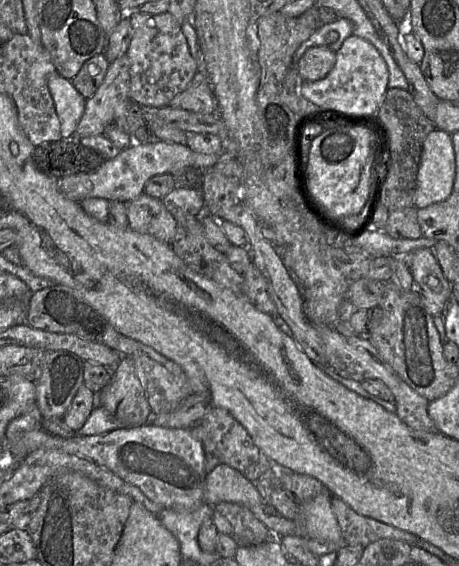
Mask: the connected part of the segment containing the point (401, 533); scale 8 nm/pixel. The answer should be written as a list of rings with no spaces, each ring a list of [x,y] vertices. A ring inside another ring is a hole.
[[[333,496],[331,505],[345,544],[366,547],[379,539],[390,538],[415,546],[418,540],[423,540],[413,533],[356,513],[337,496]]]

